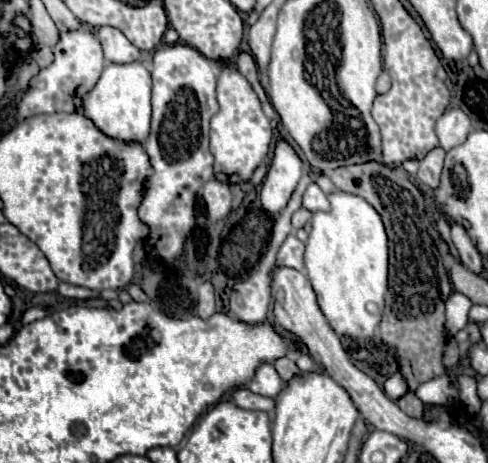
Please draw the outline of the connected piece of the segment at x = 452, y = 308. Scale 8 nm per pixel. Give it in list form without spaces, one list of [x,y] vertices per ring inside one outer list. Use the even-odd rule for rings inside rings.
[[[454,291],[448,297],[448,301],[446,301],[446,331],[450,337],[454,337],[460,329],[468,327],[470,307],[472,307],[472,301],[458,291]]]

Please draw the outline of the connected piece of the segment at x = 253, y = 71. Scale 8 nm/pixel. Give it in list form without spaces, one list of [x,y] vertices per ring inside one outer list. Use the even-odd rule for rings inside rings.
[[[238,45],[238,51],[236,51],[239,52],[237,54],[236,67],[238,67],[240,73],[242,73],[246,79],[250,81],[260,101],[268,102],[266,92],[258,80],[258,69],[254,58],[251,55],[240,51],[239,46],[240,45]]]

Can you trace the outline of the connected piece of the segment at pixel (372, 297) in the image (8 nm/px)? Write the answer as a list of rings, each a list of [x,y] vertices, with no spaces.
[[[344,191],[328,195],[332,209],[312,217],[304,265],[318,305],[338,335],[352,339],[372,339],[384,309],[388,289],[388,237],[382,217],[364,197]]]

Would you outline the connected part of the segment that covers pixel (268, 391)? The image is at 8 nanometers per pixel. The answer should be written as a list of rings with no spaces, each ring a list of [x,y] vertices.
[[[260,365],[254,379],[246,385],[256,395],[262,397],[278,397],[282,391],[282,381],[274,369],[274,365]]]

